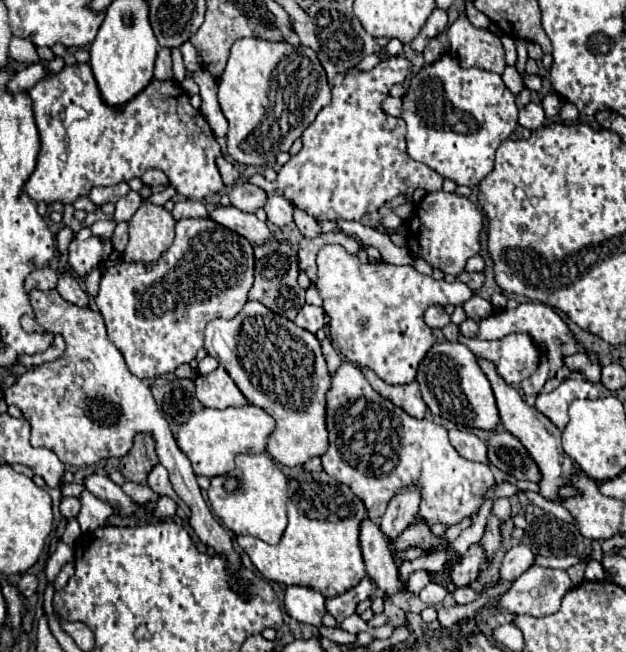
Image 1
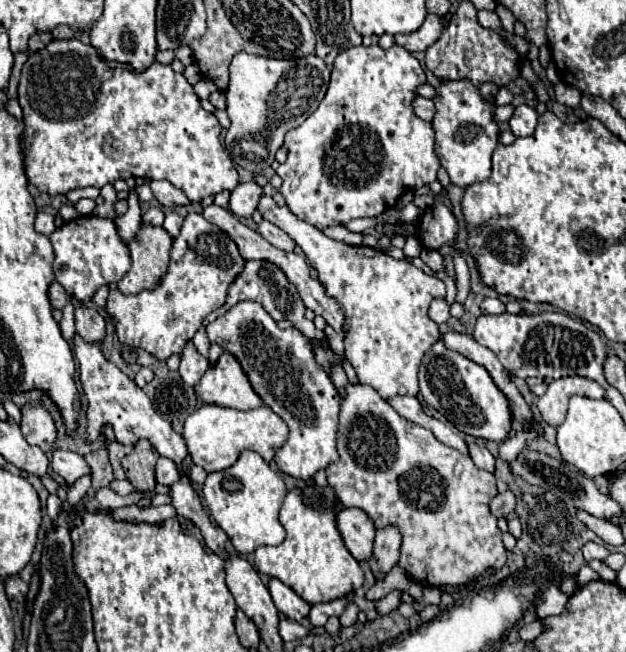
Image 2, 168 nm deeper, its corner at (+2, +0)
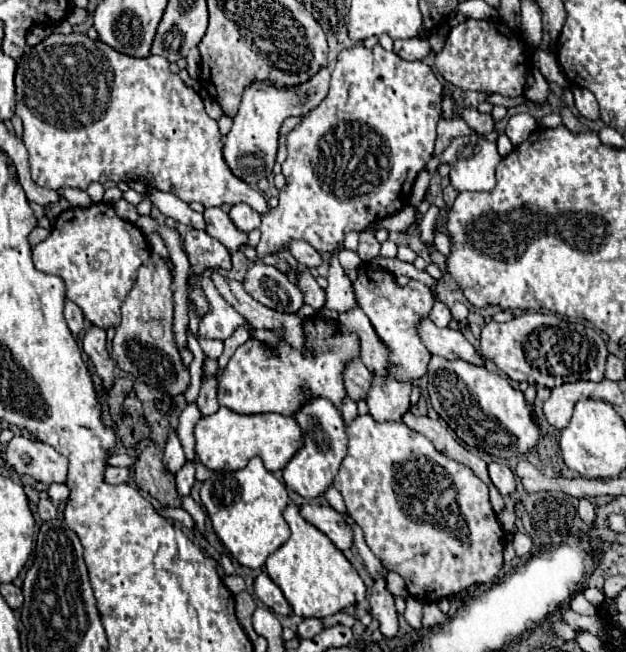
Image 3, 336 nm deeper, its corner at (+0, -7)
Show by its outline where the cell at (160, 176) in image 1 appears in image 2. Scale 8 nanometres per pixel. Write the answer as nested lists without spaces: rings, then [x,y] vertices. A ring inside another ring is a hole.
[[[153,180],[153,182],[149,182],[149,186],[151,186],[153,196],[157,198],[157,202],[161,206],[165,206],[165,208],[187,206],[189,204],[187,196],[179,188],[175,188],[171,182],[167,182],[167,180]]]

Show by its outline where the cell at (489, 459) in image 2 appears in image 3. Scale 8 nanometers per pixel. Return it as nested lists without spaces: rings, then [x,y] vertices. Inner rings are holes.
[[[491,461],[489,463],[489,477],[491,477],[491,483],[501,491],[501,495],[515,491],[515,477],[505,463]]]

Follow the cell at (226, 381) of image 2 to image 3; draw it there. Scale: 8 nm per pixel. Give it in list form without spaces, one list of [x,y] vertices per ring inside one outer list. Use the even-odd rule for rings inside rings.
[[[317,317],[305,321],[303,327],[309,337],[309,345],[303,351],[287,345],[281,337],[281,331],[275,331],[281,341],[273,349],[265,347],[265,343],[253,337],[247,343],[243,343],[233,353],[221,375],[219,405],[245,415],[255,413],[293,415],[307,399],[325,397],[335,407],[341,407],[341,401],[345,397],[341,373],[345,363],[359,355],[357,337],[341,335],[337,325],[327,325]]]

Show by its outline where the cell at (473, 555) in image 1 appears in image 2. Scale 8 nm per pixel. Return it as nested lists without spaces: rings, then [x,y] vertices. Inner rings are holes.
[[[347,386],[347,396],[341,400],[337,450],[339,462],[325,470],[329,486],[343,506],[357,506],[367,512],[375,528],[397,526],[403,536],[399,566],[411,580],[421,586],[469,584],[487,568],[503,568],[507,550],[501,542],[497,518],[489,512],[489,502],[497,494],[495,476],[477,468],[469,456],[441,444],[427,428],[401,418],[371,386]]]

